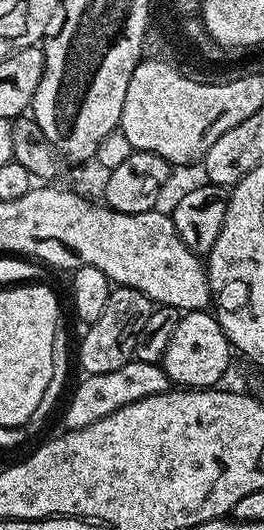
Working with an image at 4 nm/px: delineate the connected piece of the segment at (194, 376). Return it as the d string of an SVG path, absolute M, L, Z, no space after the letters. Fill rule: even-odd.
M189 310L180 317L161 359L163 371L179 388L215 388L231 366L233 347L219 319L207 310Z

